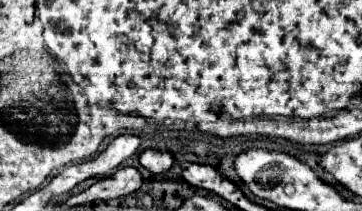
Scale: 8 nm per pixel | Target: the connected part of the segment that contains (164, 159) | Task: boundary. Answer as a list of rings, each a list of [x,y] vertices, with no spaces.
[[[145,149],[139,157],[139,163],[153,175],[165,175],[173,167],[173,155],[169,151]]]

